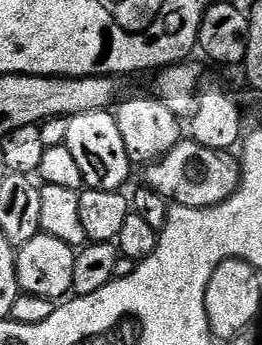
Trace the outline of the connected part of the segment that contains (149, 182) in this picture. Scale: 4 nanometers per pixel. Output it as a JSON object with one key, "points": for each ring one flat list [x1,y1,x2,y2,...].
{"points":[[190,138,180,139,166,152,163,157,157,161,148,163,143,172,142,183,151,191,163,197,164,200,180,208,212,208,221,202,225,202,239,189,241,179,241,164,238,159,231,157,230,151,219,151,215,148,206,148,199,145,195,140]]}

